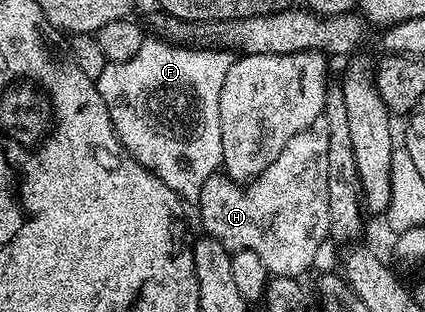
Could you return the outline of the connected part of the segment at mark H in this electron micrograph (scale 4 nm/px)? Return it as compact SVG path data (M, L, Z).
M306 129L292 135L284 151L253 181L242 184L225 175L210 177L200 191L196 208L205 236L224 243L231 253L252 251L264 263L267 274L285 279L310 273L312 266L306 261Z

